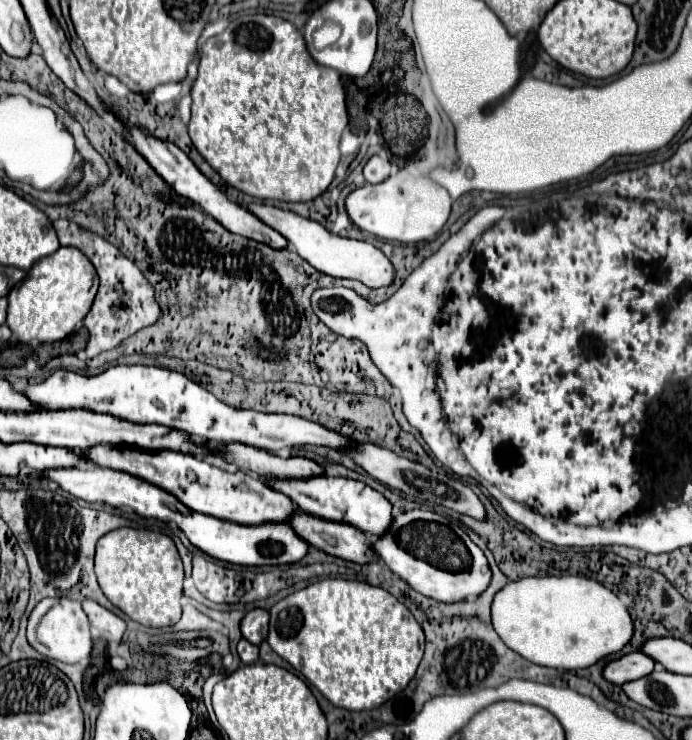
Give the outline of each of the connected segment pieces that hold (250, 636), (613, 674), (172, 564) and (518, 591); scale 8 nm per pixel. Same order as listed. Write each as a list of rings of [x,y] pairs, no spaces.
[[[254,608],[250,612],[246,612],[246,616],[240,622],[240,630],[242,636],[252,642],[252,644],[260,644],[262,640],[266,640],[266,630],[268,630],[268,612],[262,608]]]
[[[630,652],[630,654],[624,654],[624,656],[616,658],[616,660],[610,660],[604,666],[602,676],[610,684],[622,686],[624,682],[638,680],[638,678],[650,674],[652,670],[654,670],[654,660],[652,658],[648,658],[642,652]]]
[[[118,528],[104,534],[96,546],[96,576],[106,598],[134,622],[164,628],[180,620],[184,568],[172,538],[166,534],[134,528]]]
[[[544,576],[508,582],[494,596],[492,624],[508,648],[512,648],[514,652],[518,652],[534,664],[560,670],[588,668],[600,658],[622,650],[624,644],[632,638],[632,620],[618,596],[602,584],[582,576]]]

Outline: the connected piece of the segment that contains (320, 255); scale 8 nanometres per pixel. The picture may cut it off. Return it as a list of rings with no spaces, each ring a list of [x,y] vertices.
[[[248,204],[248,210],[252,210],[254,214],[258,214],[262,218],[262,222],[266,222],[270,228],[274,228],[276,232],[280,232],[286,240],[290,240],[296,248],[296,252],[310,262],[318,272],[324,272],[328,276],[334,278],[352,278],[352,280],[360,280],[370,288],[380,288],[380,286],[388,286],[394,278],[394,268],[390,264],[390,260],[370,242],[364,240],[352,240],[352,238],[342,238],[342,236],[334,236],[330,234],[324,226],[320,226],[314,220],[302,218],[294,212],[288,210],[280,210],[276,206],[266,206],[266,204]]]

